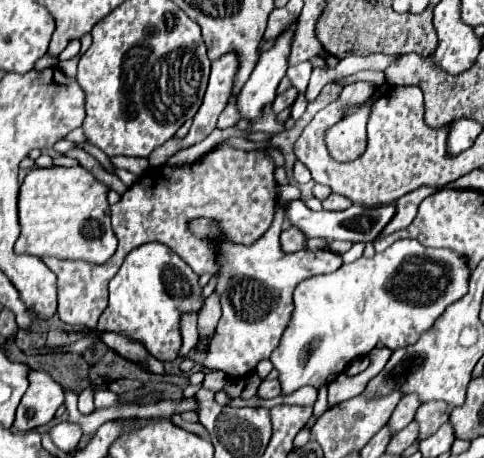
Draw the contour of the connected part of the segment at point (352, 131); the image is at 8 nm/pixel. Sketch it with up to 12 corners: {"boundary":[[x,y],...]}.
{"boundary":[[367,110],[325,130],[333,160],[349,162],[367,146]]}

